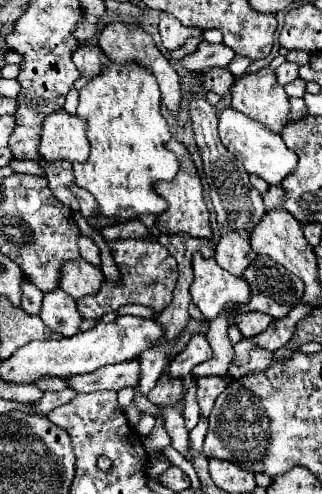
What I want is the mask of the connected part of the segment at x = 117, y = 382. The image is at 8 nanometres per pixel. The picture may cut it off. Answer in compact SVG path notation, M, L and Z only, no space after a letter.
M137 360L111 364L109 368L99 368L97 372L69 376L69 386L77 392L99 392L99 390L121 390L125 386L137 388L141 368L137 368Z

